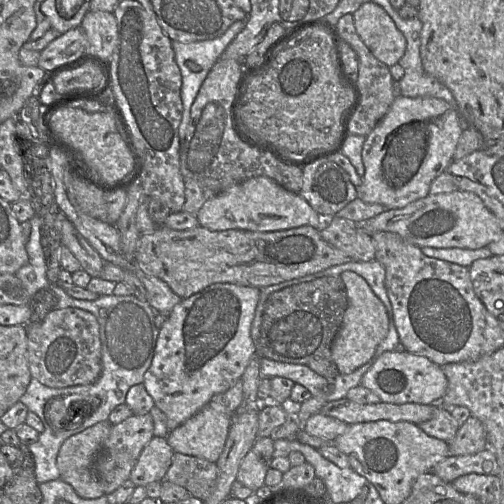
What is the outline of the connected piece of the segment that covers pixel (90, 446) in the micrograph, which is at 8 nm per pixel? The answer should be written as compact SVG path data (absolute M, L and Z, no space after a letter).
M99 422L68 438L57 455L60 478L70 484L78 496L95 499L104 494L93 472L94 460L110 434L111 423Z

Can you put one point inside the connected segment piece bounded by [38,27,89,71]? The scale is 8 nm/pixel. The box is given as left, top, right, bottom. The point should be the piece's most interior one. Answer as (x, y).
(66, 48)

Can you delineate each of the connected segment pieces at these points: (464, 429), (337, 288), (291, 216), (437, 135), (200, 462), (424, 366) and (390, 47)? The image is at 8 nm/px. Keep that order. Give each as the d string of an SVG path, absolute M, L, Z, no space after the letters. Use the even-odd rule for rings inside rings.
M470 416L459 427L454 439L449 442L449 455L472 455L488 447L483 424L479 419Z
M340 275L323 276L271 293L262 313L256 356L301 364L325 378L335 378L339 370L332 359L332 342L348 306L346 287Z
M266 176L249 178L215 195L202 205L196 214L196 218L199 226L211 231L242 229L255 232L286 230L303 225L309 225L321 231L329 220L318 214L298 193L288 191Z
M397 95L385 116L366 136L362 148L365 173L357 188L358 198L366 203L381 204L386 209L403 208L427 196L432 181L454 160L458 140L462 133L460 113L453 102L437 97L407 97Z
M174 452L164 480L186 488L191 496L205 501L213 492L218 477L216 463Z
M407 351L382 353L361 380L361 386L377 394L381 401L392 404L437 404L448 388L448 380L442 368L424 356Z
M365 2L352 15L357 34L372 54L388 67L399 63L406 50L406 38L385 9Z

